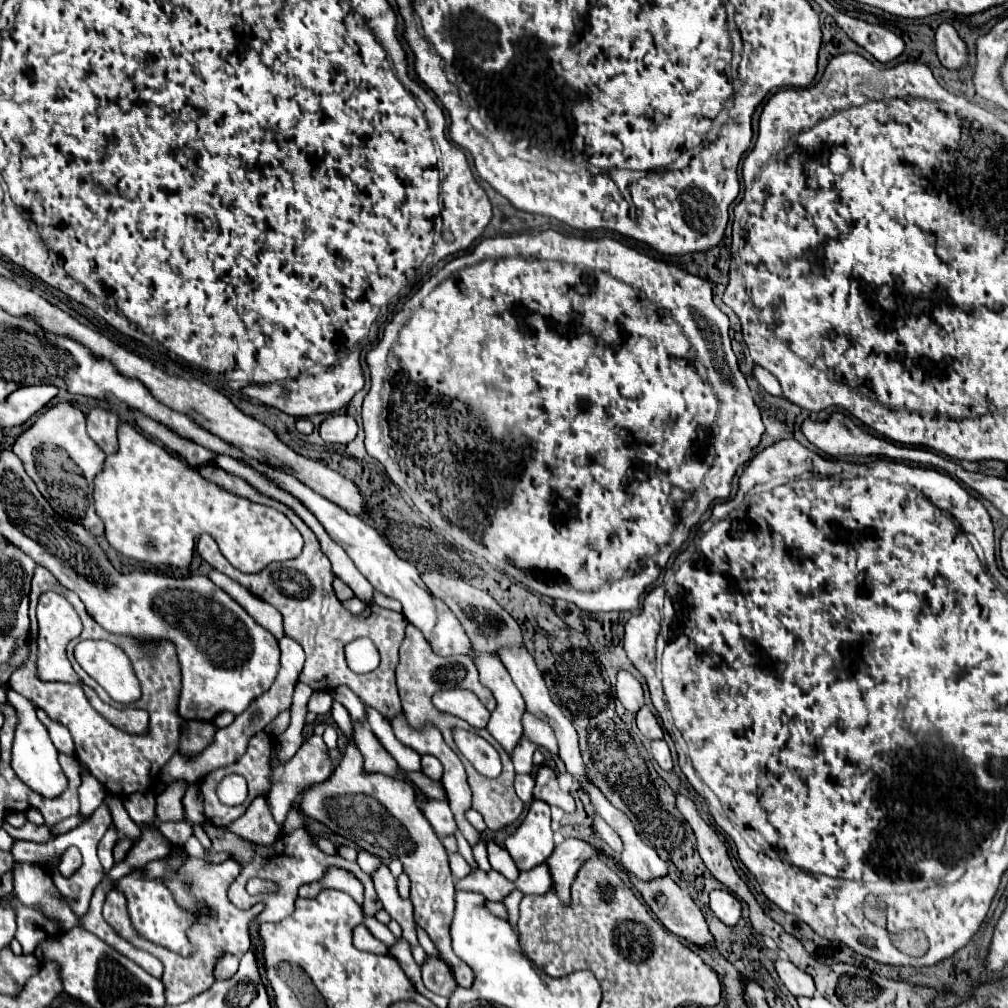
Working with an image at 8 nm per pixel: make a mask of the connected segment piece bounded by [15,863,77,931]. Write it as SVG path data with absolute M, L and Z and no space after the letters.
M15 863L15 865L17 865L17 871L15 871L15 875L17 875L15 877L15 895L19 897L19 901L23 905L41 905L43 911L49 917L61 921L59 925L61 925L63 931L69 931L71 927L75 927L77 925L77 917L71 913L71 909L69 909L67 903L61 903L65 899L61 899L59 895L53 895L53 887L55 885L53 885L49 873L45 869L41 869L39 865L35 865L35 863Z

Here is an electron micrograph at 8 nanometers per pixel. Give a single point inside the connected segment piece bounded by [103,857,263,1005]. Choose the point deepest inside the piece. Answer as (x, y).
(227, 929)

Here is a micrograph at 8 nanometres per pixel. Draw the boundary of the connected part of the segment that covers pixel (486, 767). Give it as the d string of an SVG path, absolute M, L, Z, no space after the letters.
M455 727L453 729L453 739L459 751L465 755L465 759L485 777L495 779L501 775L501 759L499 753L477 733L465 731Z

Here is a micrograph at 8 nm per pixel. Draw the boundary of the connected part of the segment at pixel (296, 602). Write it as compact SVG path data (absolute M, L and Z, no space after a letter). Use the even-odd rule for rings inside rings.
M295 515L295 527L299 529L299 533L305 539L305 547L303 547L301 555L295 559L283 561L283 563L271 563L263 571L253 573L253 575L245 575L245 573L237 571L221 555L221 551L211 535L199 537L197 551L213 569L235 579L245 589L249 589L253 595L257 595L259 599L265 599L267 603L271 603L273 607L277 607L281 611L285 635L299 641L307 655L299 681L309 685L313 691L331 691L337 685L347 685L361 697L361 701L365 705L375 707L383 717L387 717L387 719L397 717L397 713L401 713L401 701L399 701L397 687L395 687L395 667L399 663L399 645L405 637L405 625L407 625L403 613L383 609L375 603L367 605L365 611L359 615L349 613L333 593L333 587L331 587L333 571L331 571L329 559L325 557L325 553L321 553L321 545L317 541L315 533L297 515ZM359 637L369 637L381 655L379 667L365 675L353 673L349 669L349 665L345 661L345 651L343 651L343 647L347 643L351 643L353 639L359 639Z

